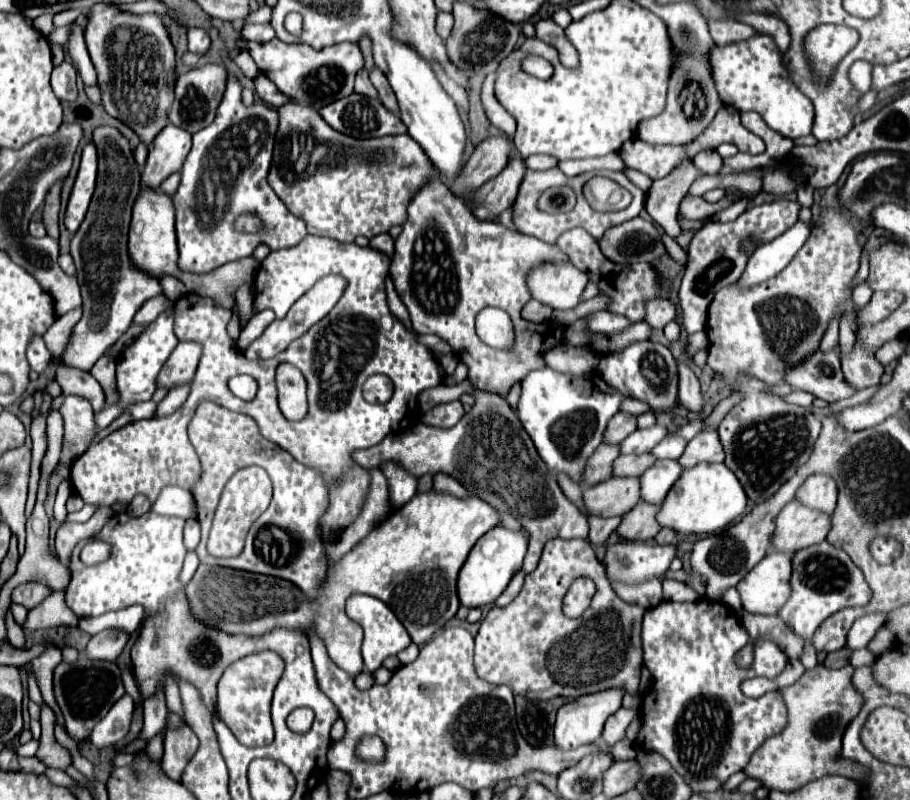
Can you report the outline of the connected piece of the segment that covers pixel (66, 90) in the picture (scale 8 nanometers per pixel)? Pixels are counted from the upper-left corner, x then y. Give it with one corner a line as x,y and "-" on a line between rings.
64,61
52,71
52,89
60,101
74,101
78,97
76,89
76,69
72,61

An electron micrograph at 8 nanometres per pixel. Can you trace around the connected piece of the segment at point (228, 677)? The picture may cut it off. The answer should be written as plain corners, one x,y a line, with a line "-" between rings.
260,651
254,655
248,655
236,663
232,663
220,683
218,683
218,703
216,703
216,715
230,727
230,731
236,735
236,739
246,747
262,747
270,745
274,739
274,729
270,721
270,701
272,691
282,677
284,661
272,653
272,651

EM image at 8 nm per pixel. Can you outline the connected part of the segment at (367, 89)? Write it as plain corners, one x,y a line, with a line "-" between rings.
360,69
360,73
356,73
354,91
356,91
356,93
362,93
362,95
368,95
368,97
378,97
374,85
372,85
370,79
368,79
368,71
366,71
366,69

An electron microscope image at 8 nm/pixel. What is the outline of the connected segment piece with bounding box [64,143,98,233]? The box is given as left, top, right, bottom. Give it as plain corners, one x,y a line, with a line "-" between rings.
88,143
82,151
82,163
80,163
78,177
76,177
74,187
72,187
68,207
66,207
66,215
64,215
66,229
72,233
80,227
80,223
86,215
86,209
90,205
90,197
92,197
94,185
96,185
96,169
98,169
96,147
92,143

